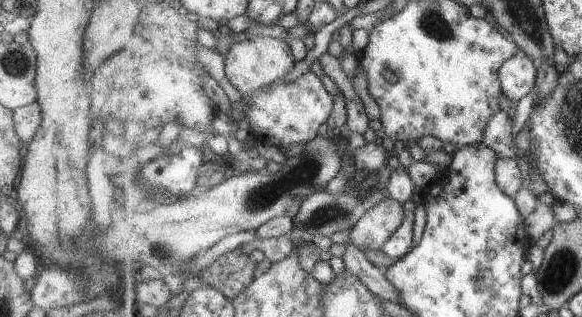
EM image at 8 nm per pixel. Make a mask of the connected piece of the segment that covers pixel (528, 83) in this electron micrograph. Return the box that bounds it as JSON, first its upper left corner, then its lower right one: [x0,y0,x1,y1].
[500,55,538,102]

